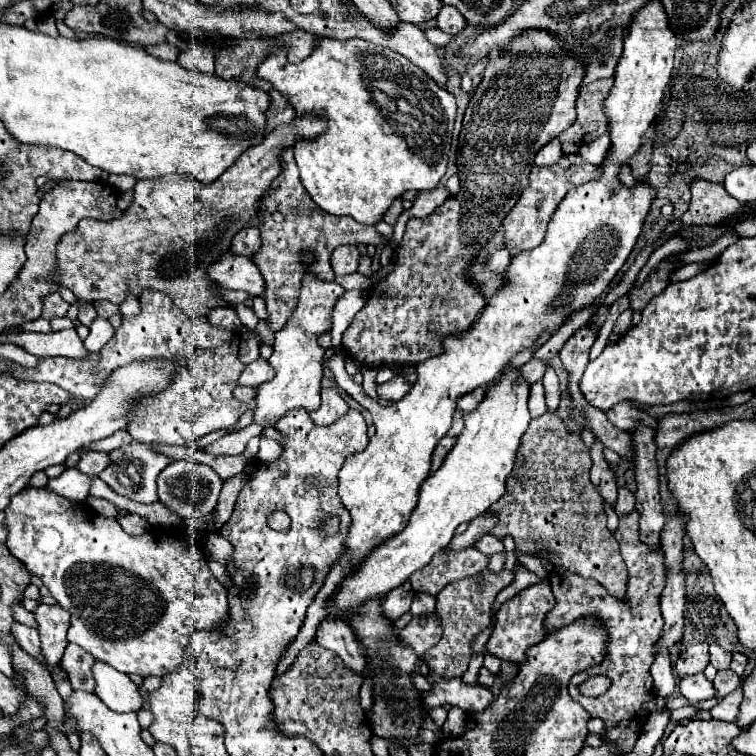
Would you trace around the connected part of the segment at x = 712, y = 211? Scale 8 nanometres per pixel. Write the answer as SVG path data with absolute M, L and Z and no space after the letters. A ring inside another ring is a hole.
M692 179L690 193L692 193L692 201L682 217L684 223L718 225L724 219L740 215L742 211L754 213L754 209L748 209L744 203L732 199L726 193L724 185L720 183L712 183L706 179Z

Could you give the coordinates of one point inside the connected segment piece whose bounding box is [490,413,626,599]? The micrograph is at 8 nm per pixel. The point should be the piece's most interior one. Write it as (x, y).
(551, 508)

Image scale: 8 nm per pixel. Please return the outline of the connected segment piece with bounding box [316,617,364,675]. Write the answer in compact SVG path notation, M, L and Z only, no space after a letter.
M342 617L324 619L318 625L316 631L316 643L322 647L338 653L338 657L344 661L346 667L350 667L354 673L364 673L364 659L360 653L360 641L352 627Z

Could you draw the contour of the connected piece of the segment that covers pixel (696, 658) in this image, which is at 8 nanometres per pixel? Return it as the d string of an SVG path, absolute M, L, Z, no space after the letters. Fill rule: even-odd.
M698 643L694 647L688 647L684 651L680 651L680 659L676 661L676 673L680 677L684 675L694 675L704 671L704 667L708 665L708 645L706 643Z

